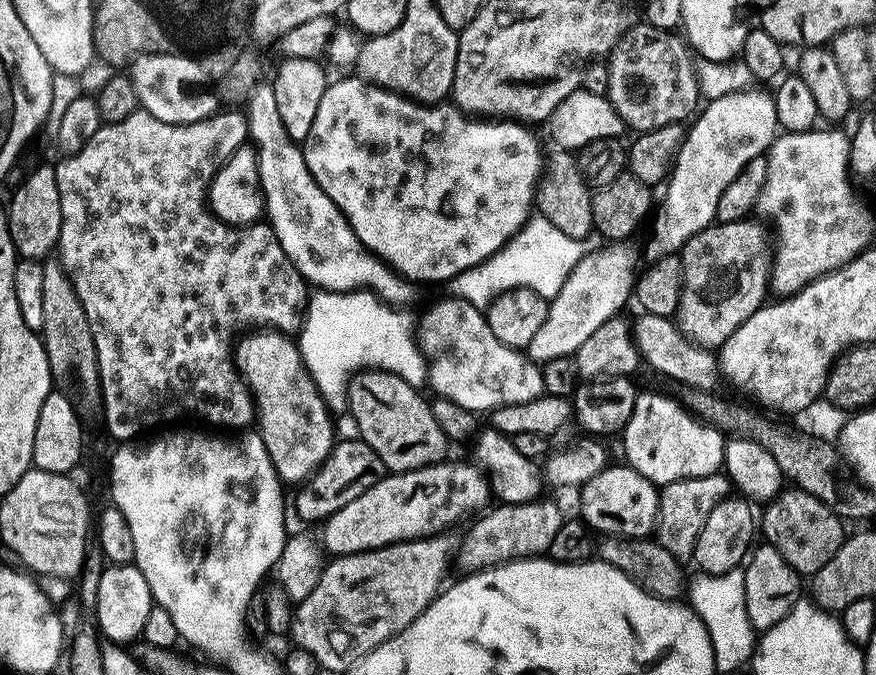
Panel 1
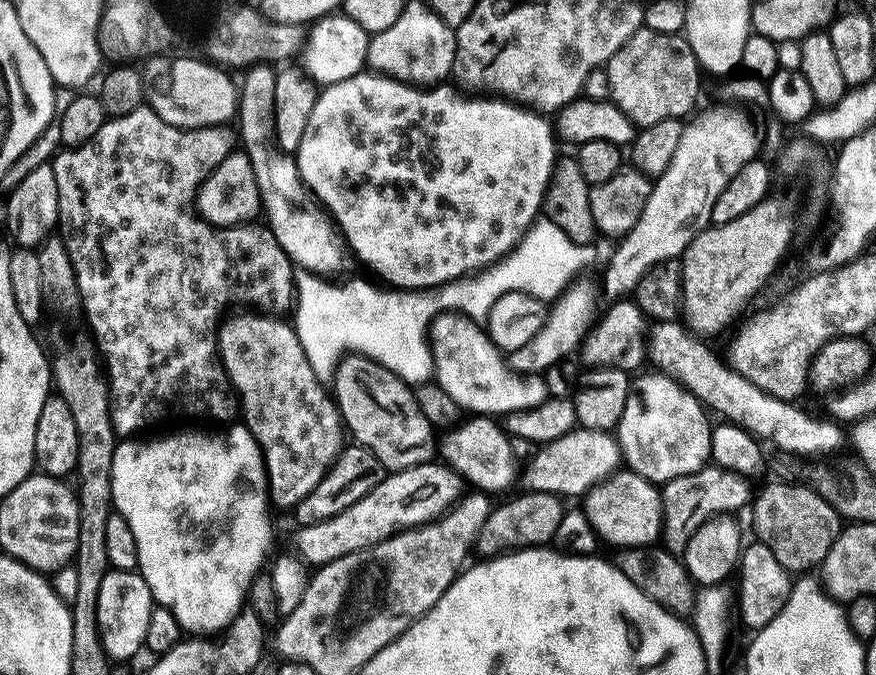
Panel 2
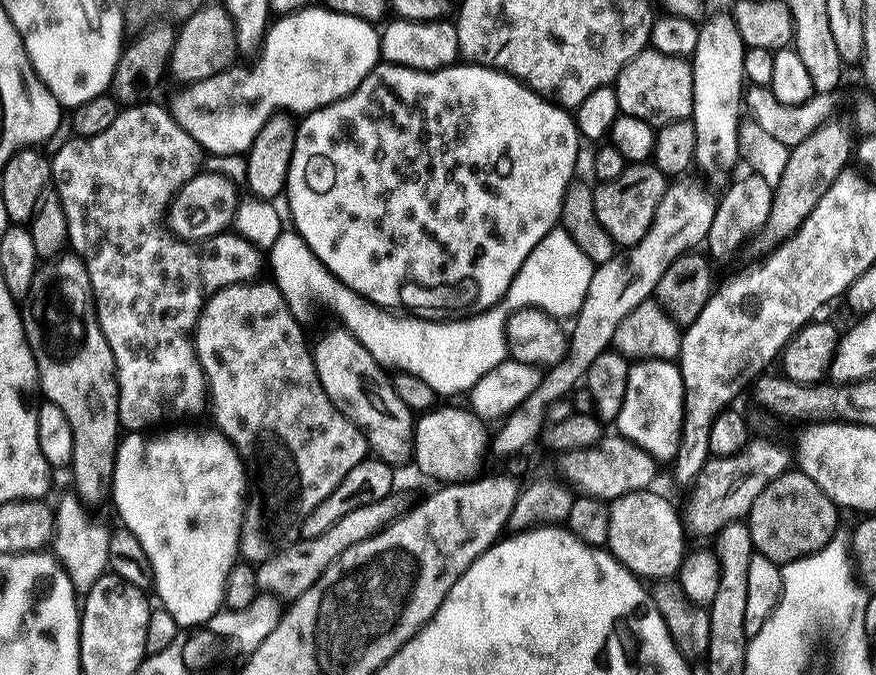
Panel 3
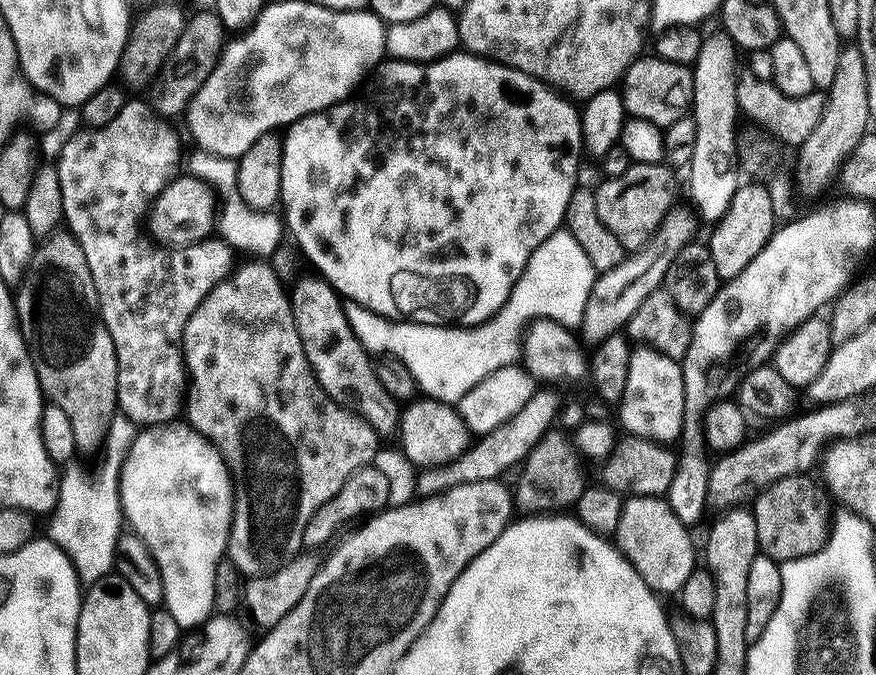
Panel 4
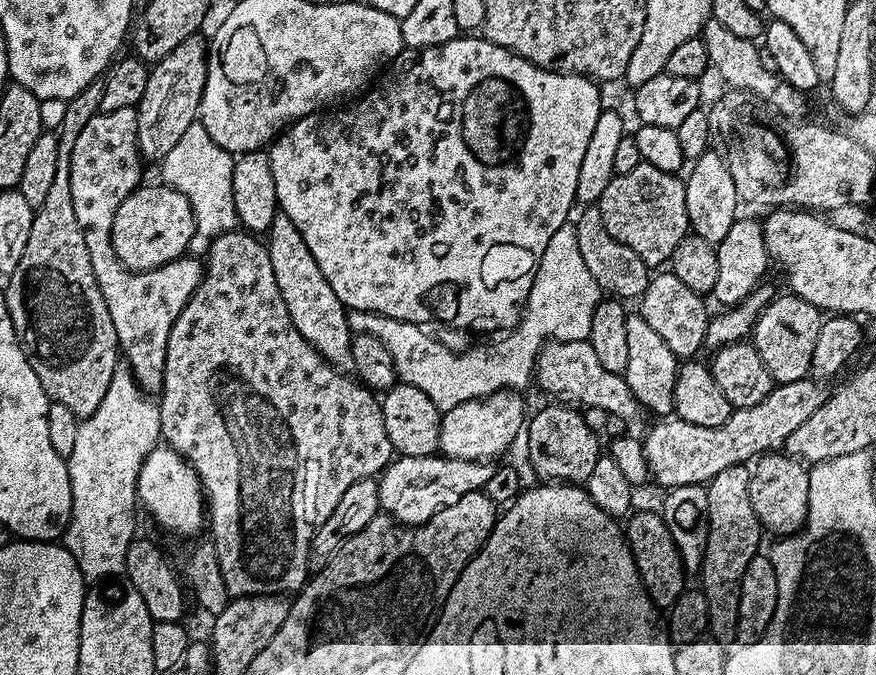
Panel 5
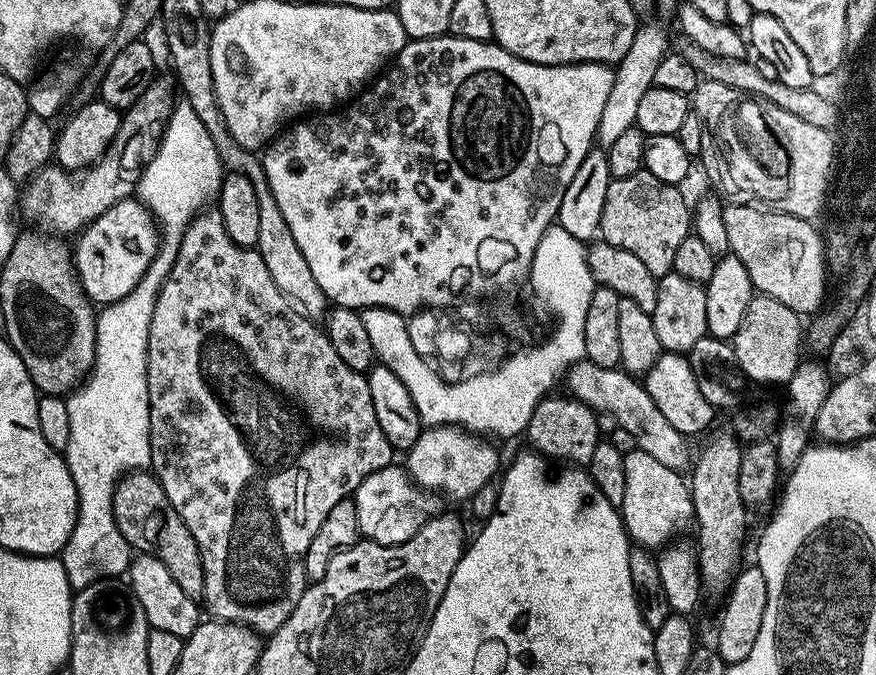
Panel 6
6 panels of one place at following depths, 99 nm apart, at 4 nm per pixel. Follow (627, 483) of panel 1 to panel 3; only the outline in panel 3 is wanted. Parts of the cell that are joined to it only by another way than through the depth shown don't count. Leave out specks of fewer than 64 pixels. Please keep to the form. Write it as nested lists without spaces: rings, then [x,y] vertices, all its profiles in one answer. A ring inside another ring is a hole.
[[[656,490],[631,492],[622,494],[617,500],[607,505],[608,509],[608,543],[607,551],[611,552],[633,576],[645,578],[652,576],[653,579],[672,578],[679,573],[680,563],[684,561],[686,547],[686,529],[682,523],[681,513],[664,496],[659,496]]]

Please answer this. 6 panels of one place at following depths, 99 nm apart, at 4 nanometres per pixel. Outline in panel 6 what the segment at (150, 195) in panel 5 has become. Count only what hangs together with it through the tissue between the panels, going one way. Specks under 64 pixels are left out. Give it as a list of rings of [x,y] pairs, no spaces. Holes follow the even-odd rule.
[[[136,198],[118,202],[79,233],[80,241],[74,244],[76,277],[93,305],[118,302],[138,286],[160,249],[160,233],[156,217]]]

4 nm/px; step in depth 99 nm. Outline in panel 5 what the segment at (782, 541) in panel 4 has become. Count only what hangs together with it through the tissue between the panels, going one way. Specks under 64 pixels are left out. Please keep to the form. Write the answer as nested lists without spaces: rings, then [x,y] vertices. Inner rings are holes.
[[[765,454],[759,457],[748,482],[748,494],[754,508],[754,514],[760,519],[761,529],[765,533],[777,532],[780,538],[799,533],[808,519],[808,473],[809,469],[801,461],[787,454]]]

